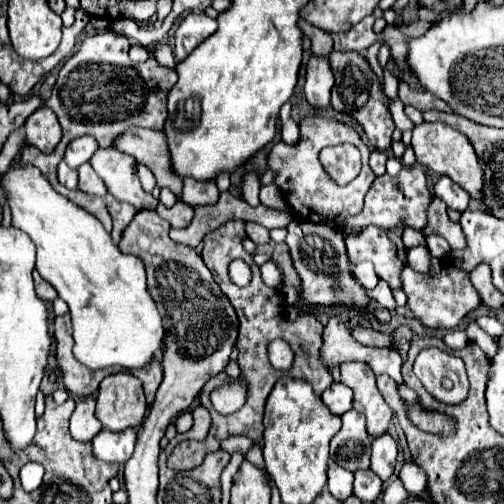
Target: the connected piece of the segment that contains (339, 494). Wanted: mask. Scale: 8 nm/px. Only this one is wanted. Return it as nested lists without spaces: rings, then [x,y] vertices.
[[[329,464],[329,482],[327,482],[327,490],[337,498],[337,500],[345,500],[353,494],[353,474],[345,468],[341,468],[339,464]]]

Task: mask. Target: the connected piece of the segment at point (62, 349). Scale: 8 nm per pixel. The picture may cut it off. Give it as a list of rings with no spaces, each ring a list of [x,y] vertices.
[[[69,314],[55,318],[55,342],[57,342],[57,370],[61,376],[61,382],[65,390],[71,396],[93,396],[99,388],[99,382],[109,374],[109,370],[89,370],[83,364],[79,364],[73,354],[73,338],[71,338],[71,320]]]

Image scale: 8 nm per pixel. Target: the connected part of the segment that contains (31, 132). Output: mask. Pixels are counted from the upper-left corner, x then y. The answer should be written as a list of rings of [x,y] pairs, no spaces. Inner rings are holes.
[[[41,106],[37,112],[33,112],[23,128],[27,134],[27,142],[39,148],[43,154],[53,152],[55,144],[61,140],[59,120],[55,112],[47,106]]]

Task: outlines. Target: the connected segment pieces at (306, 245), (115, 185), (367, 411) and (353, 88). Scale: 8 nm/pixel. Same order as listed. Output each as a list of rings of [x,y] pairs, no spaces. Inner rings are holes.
[[[293,218],[287,226],[287,246],[293,256],[295,270],[299,272],[303,280],[303,296],[305,302],[311,304],[345,304],[345,306],[357,306],[365,308],[369,304],[369,296],[365,294],[365,288],[351,276],[349,260],[345,252],[345,238],[343,232],[337,228],[331,228],[327,224],[313,224],[303,222],[301,218]]]
[[[113,146],[99,148],[89,164],[117,200],[131,204],[137,210],[151,210],[157,206],[157,200],[141,188],[137,178],[137,162],[133,156],[123,154]]]
[[[343,362],[341,382],[353,390],[353,408],[367,416],[367,432],[371,438],[387,432],[391,408],[381,398],[375,386],[375,374],[365,362]]]
[[[331,50],[329,54],[329,62],[335,74],[335,86],[331,90],[331,106],[339,112],[347,112],[351,118],[355,118],[365,134],[371,146],[375,146],[377,150],[387,150],[391,146],[391,134],[395,130],[391,114],[389,114],[389,100],[383,94],[383,90],[379,88],[379,82],[373,74],[373,70],[369,68],[369,64],[365,62],[365,58],[357,52],[339,52],[339,50]]]

